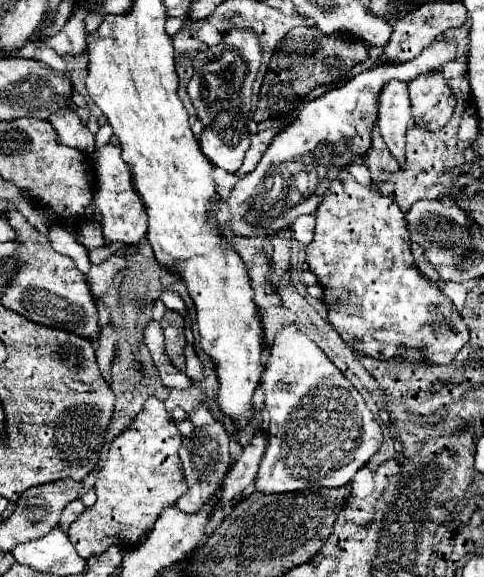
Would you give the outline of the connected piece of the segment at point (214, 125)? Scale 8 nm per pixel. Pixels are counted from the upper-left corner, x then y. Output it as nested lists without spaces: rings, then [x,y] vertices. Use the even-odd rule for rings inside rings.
[[[232,26],[222,36],[220,44],[208,46],[194,56],[194,76],[188,82],[188,96],[196,108],[198,120],[204,126],[200,134],[200,148],[212,164],[224,168],[226,172],[236,172],[242,166],[246,150],[250,148],[250,92],[260,68],[260,60],[260,38],[252,30],[238,26]],[[222,96],[228,96],[230,104],[218,104],[224,100]]]

